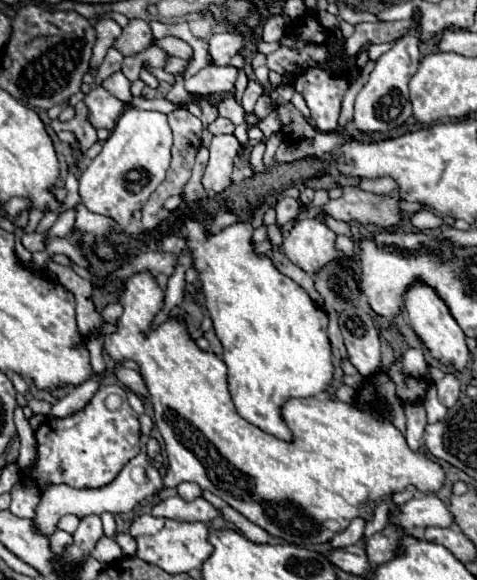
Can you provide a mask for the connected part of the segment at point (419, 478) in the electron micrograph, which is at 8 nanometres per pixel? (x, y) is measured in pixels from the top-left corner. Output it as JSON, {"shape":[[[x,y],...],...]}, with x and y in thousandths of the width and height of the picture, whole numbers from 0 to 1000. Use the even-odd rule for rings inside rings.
{"shape":[[[287,467],[266,478],[245,516],[258,526],[258,540],[241,557],[245,571],[220,581],[220,602],[237,619],[266,616],[291,629],[291,643],[317,681],[325,733],[346,757],[354,816],[342,829],[350,843],[384,829],[417,833],[430,847],[459,853],[564,922],[618,940],[694,933],[694,926],[723,912],[748,888],[778,895],[799,857],[845,847],[853,836],[870,836],[883,850],[925,843],[933,826],[929,809],[883,781],[866,781],[841,743],[790,709],[748,705],[740,695],[698,688],[602,688],[589,702],[589,719],[614,747],[610,760],[589,760],[514,726],[488,702],[472,633],[451,633],[451,609],[413,598],[379,547],[354,547],[342,560],[317,567],[321,547],[342,533],[342,516],[346,502],[312,467]]]}

